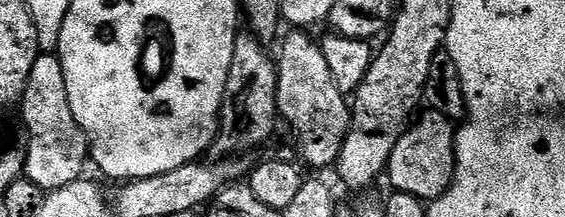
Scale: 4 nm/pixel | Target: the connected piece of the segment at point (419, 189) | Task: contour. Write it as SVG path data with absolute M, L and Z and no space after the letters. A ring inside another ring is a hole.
M430 109L420 110L397 141L397 149L393 149L387 163L385 175L391 178L390 186L401 193L413 193L413 197L424 201L445 195L455 180L456 138L457 127L452 120Z

